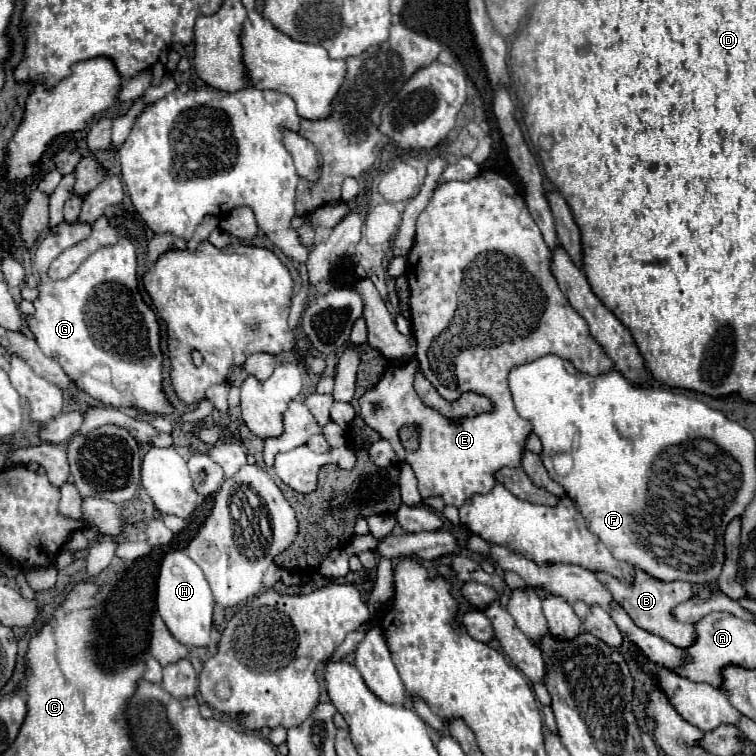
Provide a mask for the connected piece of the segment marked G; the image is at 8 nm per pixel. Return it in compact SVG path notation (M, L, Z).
M67 224L49 230L47 238L39 244L35 256L45 256L45 262L35 262L35 270L39 272L39 298L35 304L35 314L27 316L27 326L33 332L39 348L45 356L57 360L65 374L89 396L113 408L137 408L153 414L169 414L173 412L171 404L167 404L165 394L161 392L161 350L159 350L159 324L155 312L143 302L137 284L137 254L133 244L127 238L119 238L113 246L103 246L93 252L75 274L65 280L51 280L47 276L49 264L57 258L57 254L65 252L69 246L89 238L91 224Z

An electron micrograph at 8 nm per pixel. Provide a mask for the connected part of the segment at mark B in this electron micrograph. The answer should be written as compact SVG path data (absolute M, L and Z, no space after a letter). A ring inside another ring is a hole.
M635 568L635 580L633 580L631 586L619 582L617 578L613 578L611 574L605 574L605 572L593 572L593 574L597 574L599 582L605 582L609 592L613 594L613 600L633 618L633 622L637 622L637 626L641 626L643 630L649 630L651 634L657 634L659 638L665 638L667 642L671 642L677 648L693 646L693 642L697 640L695 626L677 622L677 618L673 618L673 608L679 606L681 602L687 602L693 596L691 584L687 584L687 582L669 582L669 584L665 584L665 582L645 574L639 568Z

